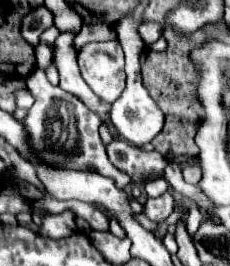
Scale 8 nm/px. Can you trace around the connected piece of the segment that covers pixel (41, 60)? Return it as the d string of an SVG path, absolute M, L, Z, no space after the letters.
M40 42L35 48L35 57L37 67L45 72L46 68L51 63L52 50L46 43Z

